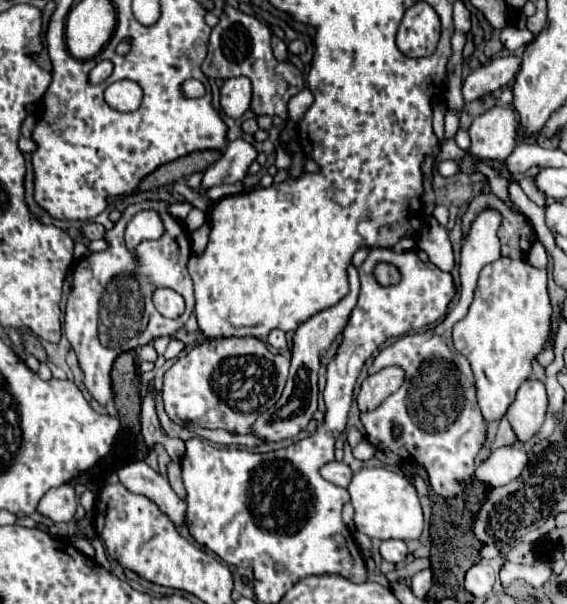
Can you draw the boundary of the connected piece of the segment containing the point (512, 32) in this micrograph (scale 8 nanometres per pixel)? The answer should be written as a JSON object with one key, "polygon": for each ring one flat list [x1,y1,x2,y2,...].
{"polygon":[[507,26,501,32,501,42,503,42,503,46,507,50,517,50,517,48,529,44,531,40,533,40,533,34,527,28,525,30,519,30,515,26]]}

